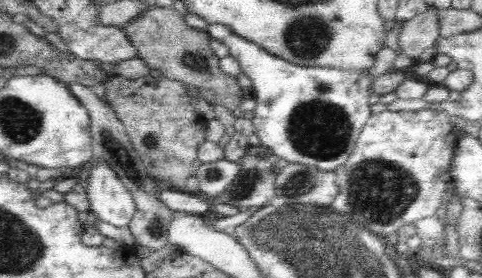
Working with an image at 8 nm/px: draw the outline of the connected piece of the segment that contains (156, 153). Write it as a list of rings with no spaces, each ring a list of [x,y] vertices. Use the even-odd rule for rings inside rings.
[[[113,75],[104,86],[105,101],[126,128],[129,140],[150,176],[170,189],[182,189],[186,179],[195,176],[202,164],[198,149],[206,140],[206,120],[193,110],[191,98],[184,94],[183,86],[163,75],[137,79]]]

